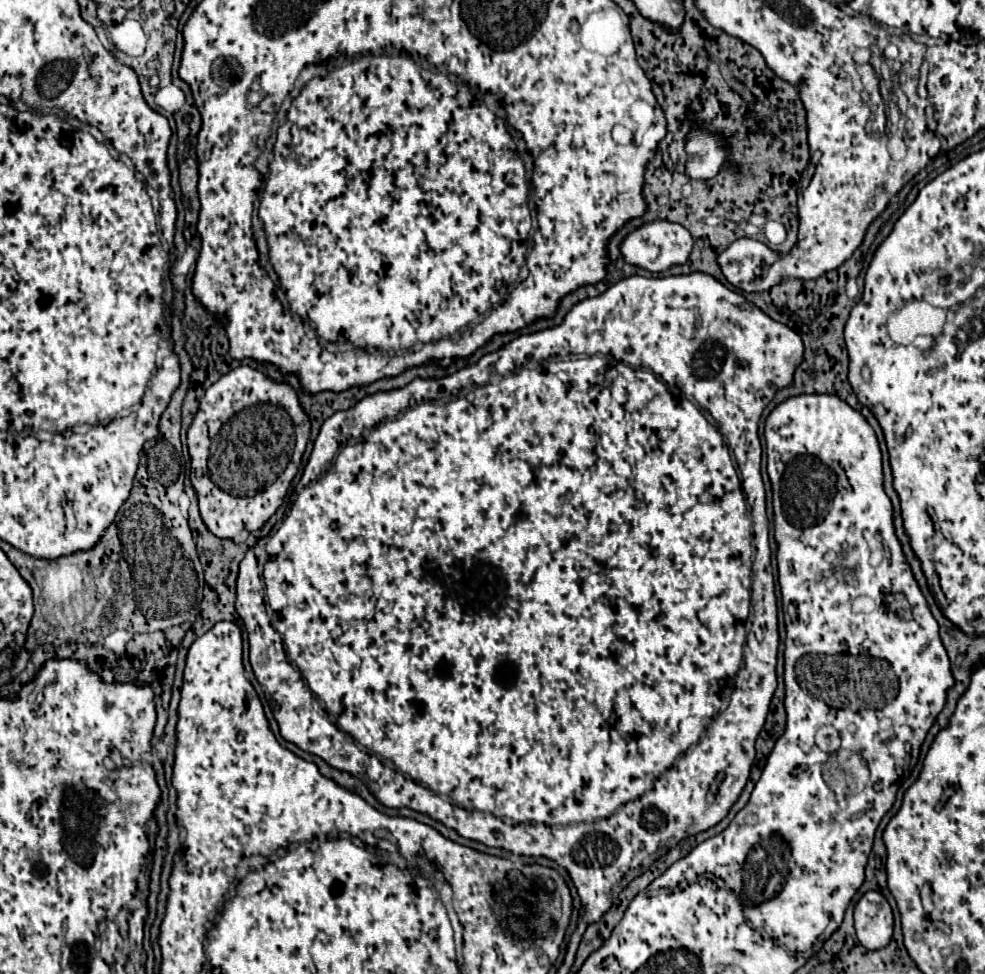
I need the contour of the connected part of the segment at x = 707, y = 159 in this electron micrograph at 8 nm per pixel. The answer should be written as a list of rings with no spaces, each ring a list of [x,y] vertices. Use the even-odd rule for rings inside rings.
[[[692,131],[686,143],[688,151],[688,175],[692,179],[710,179],[726,163],[726,147],[722,135],[708,135],[704,131]]]

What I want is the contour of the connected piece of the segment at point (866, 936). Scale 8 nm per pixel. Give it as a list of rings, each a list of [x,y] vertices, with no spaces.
[[[868,891],[856,905],[854,927],[858,941],[870,949],[884,949],[892,939],[892,907],[878,891]]]

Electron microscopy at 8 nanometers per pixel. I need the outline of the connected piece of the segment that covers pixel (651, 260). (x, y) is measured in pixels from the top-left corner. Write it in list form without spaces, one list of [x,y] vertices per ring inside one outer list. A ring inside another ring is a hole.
[[[654,221],[654,223],[648,223],[648,225],[636,229],[634,233],[630,233],[624,239],[624,243],[620,245],[620,251],[626,259],[626,263],[638,265],[652,273],[660,273],[660,271],[670,269],[672,265],[684,265],[688,261],[688,255],[692,253],[692,245],[694,245],[694,241],[686,227],[682,227],[678,223],[668,223],[668,221]]]

